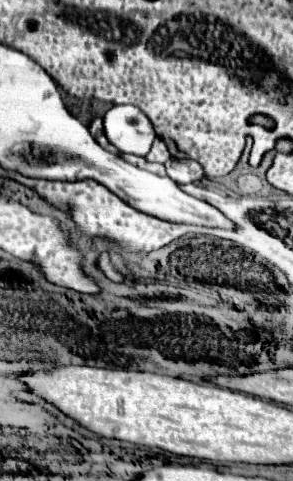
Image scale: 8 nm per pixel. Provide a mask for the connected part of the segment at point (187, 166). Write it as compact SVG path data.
M171 157L165 165L167 165L167 175L175 183L195 183L195 181L203 179L203 167L197 165L197 161Z

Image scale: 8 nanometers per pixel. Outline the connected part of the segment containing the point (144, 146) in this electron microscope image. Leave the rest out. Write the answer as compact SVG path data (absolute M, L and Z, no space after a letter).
M115 105L105 117L107 139L123 153L145 157L155 139L153 125L149 117L135 105Z

